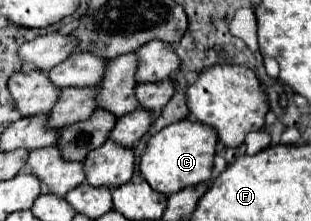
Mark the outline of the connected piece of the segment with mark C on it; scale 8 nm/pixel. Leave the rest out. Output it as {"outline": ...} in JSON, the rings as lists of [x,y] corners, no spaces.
{"outline":[[[181,119],[149,137],[147,147],[139,161],[139,171],[143,179],[151,185],[151,189],[163,195],[171,195],[181,191],[183,187],[211,179],[215,147],[217,147],[217,133],[211,131],[209,125],[191,119]]]}

